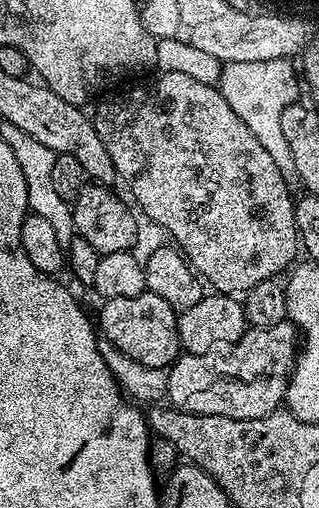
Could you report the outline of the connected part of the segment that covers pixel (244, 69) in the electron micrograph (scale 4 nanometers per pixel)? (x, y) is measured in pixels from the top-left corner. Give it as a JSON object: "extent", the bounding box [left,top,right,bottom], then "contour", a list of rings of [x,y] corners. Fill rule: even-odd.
{"extent":[218,56,301,182],"contour":[[[278,56],[265,62],[233,62],[232,64],[223,64],[219,73],[218,90],[237,114],[241,122],[253,130],[257,142],[269,150],[273,157],[273,162],[281,170],[283,177],[291,182],[296,179],[295,167],[293,166],[293,154],[289,154],[289,142],[285,138],[284,131],[281,130],[281,114],[291,104],[300,99],[299,88],[301,92],[301,80],[297,75],[290,59]]]}

